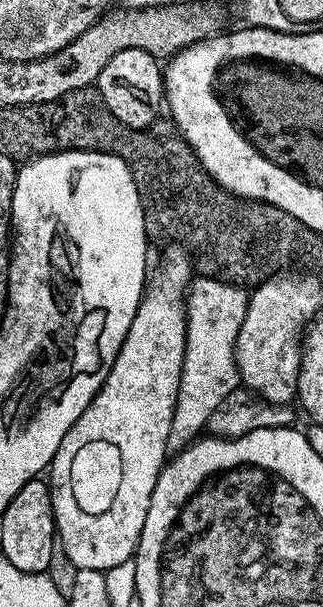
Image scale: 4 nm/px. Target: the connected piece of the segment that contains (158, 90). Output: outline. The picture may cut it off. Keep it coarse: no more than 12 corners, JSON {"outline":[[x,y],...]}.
{"outline":[[118,52],[94,84],[131,130],[161,117],[164,70],[150,52]]}

